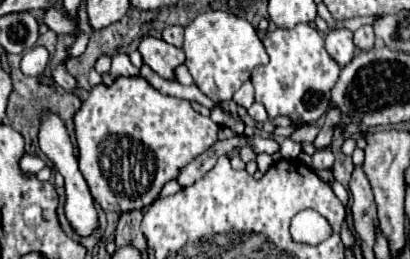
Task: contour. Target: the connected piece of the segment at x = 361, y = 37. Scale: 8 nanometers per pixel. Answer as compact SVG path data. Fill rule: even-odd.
M364 25L354 31L354 45L360 51L370 51L374 47L374 29L372 25Z

